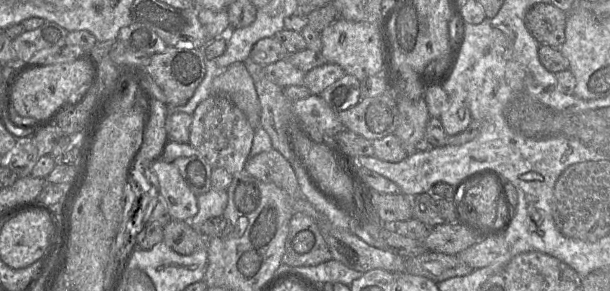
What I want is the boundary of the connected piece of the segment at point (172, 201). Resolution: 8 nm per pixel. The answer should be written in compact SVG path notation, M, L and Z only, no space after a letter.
M162 158L150 164L150 170L158 179L159 198L166 204L172 219L190 221L198 212L198 196L196 196L185 183L178 168L171 162Z

